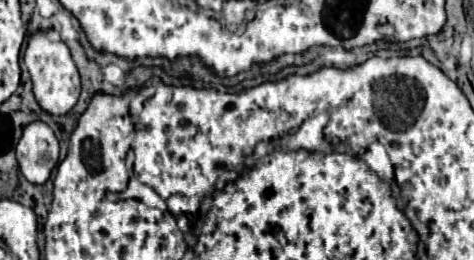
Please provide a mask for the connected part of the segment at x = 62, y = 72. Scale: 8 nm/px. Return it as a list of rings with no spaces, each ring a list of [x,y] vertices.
[[[47,32],[31,34],[29,42],[27,42],[27,50],[25,50],[25,64],[27,64],[27,70],[31,74],[33,94],[39,102],[39,106],[51,116],[69,114],[71,108],[77,104],[79,94],[81,94],[79,72],[71,60],[69,48],[61,40],[57,40],[57,42],[49,40]]]

